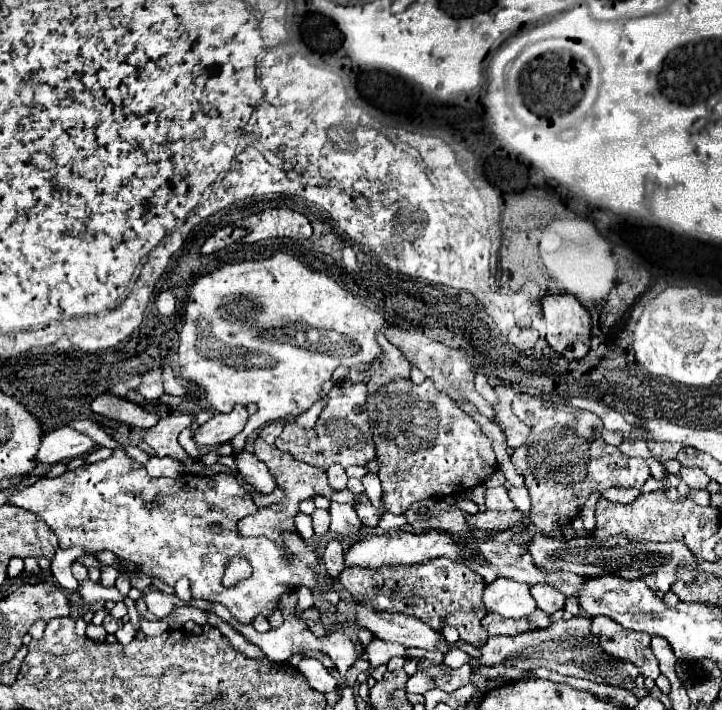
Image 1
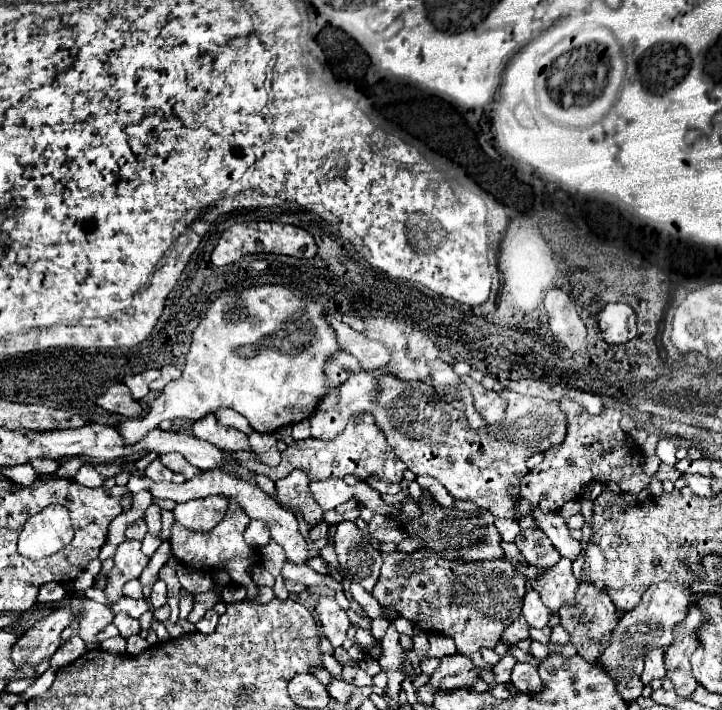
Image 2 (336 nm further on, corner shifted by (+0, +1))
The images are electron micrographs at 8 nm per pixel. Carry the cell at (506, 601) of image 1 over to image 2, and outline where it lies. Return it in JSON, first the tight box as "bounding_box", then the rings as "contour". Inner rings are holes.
{"bounding_box":[522,589,550,627],"contour":[[[528,589],[524,595],[522,615],[530,627],[546,627],[548,625],[550,611],[548,611],[548,607],[544,607],[544,603],[540,601],[538,593],[534,593],[534,589]]]}

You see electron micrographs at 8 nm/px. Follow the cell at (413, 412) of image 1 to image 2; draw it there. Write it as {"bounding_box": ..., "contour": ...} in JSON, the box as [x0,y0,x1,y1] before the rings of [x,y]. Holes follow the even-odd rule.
{"bounding_box":[310,369,566,519],"contour":[[[386,369],[362,371],[342,383],[336,409],[324,413],[316,411],[310,417],[312,437],[332,439],[346,427],[352,415],[368,411],[374,415],[376,425],[382,429],[396,457],[404,461],[414,475],[432,475],[454,499],[470,499],[494,517],[514,519],[520,501],[520,479],[528,473],[526,459],[562,443],[566,435],[566,417],[558,409],[556,401],[526,397],[510,389],[504,391],[504,397],[510,399],[506,419],[496,425],[486,425],[480,431],[468,431],[468,435],[476,437],[462,439],[460,419],[454,419],[454,423],[450,419],[450,427],[446,431],[446,407],[450,405],[438,401],[434,387],[424,387],[420,381],[402,381]]]}

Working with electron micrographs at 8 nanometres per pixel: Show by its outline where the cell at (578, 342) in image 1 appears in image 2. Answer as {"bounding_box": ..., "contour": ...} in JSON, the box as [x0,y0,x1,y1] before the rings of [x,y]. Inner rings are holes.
{"bounding_box":[596,303,636,345],"contour":[[[606,303],[596,317],[602,339],[608,345],[618,345],[636,335],[636,315],[626,303]]]}

